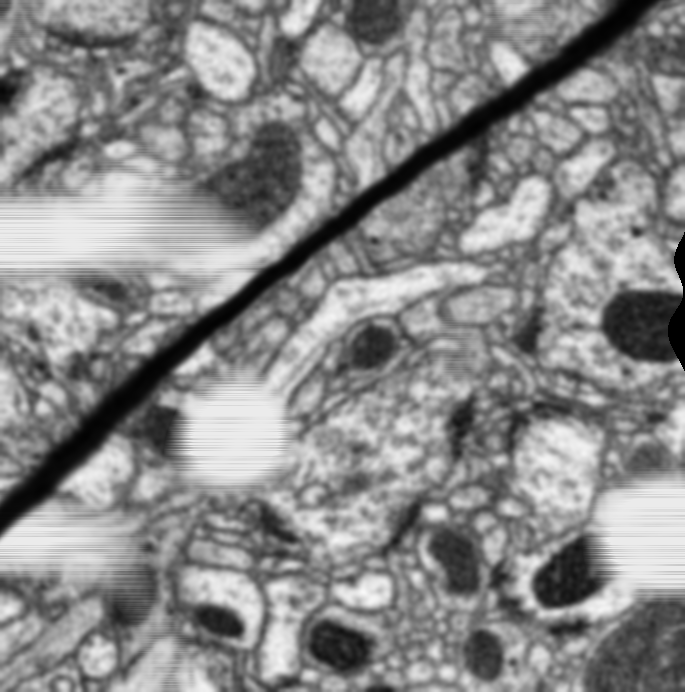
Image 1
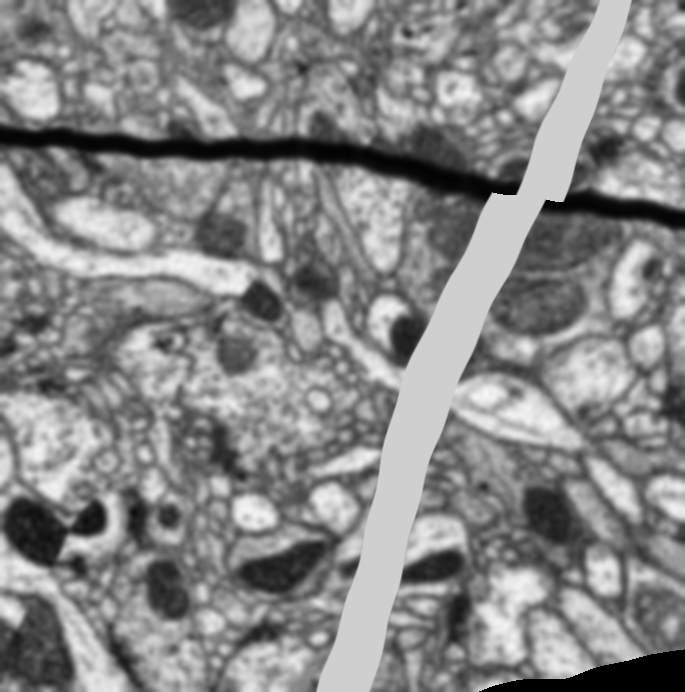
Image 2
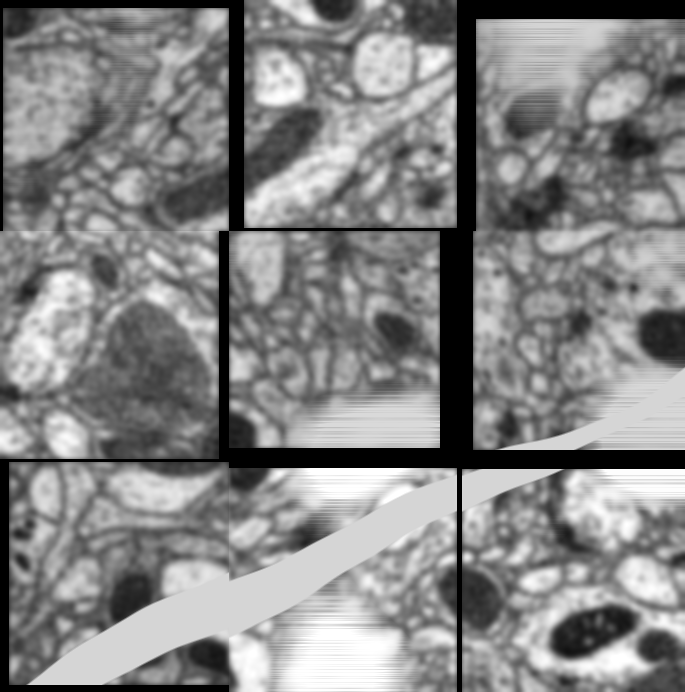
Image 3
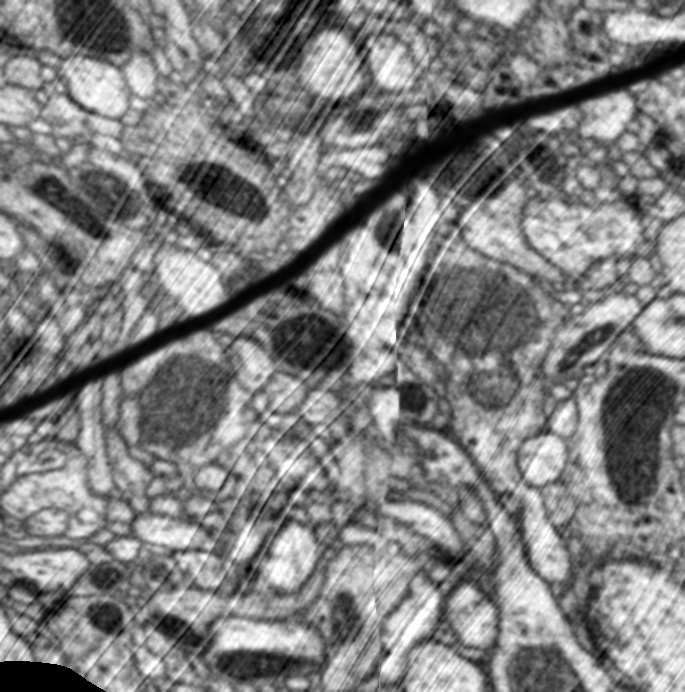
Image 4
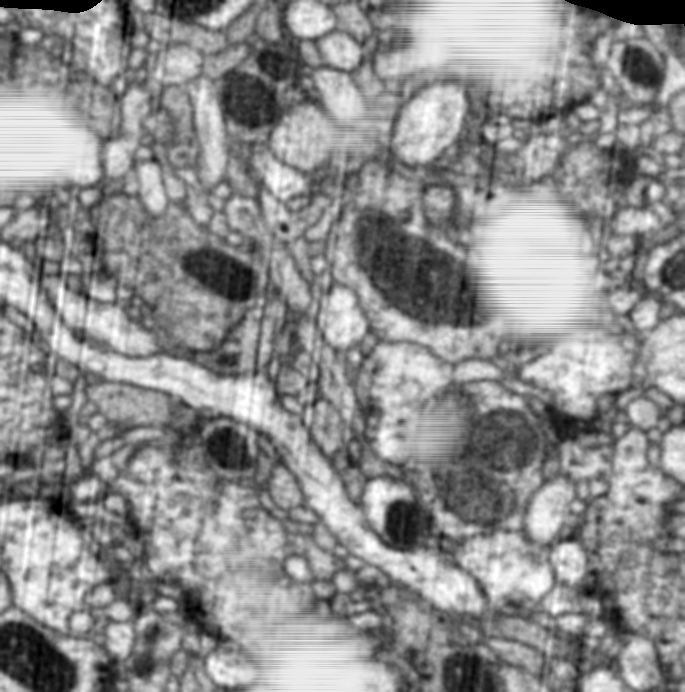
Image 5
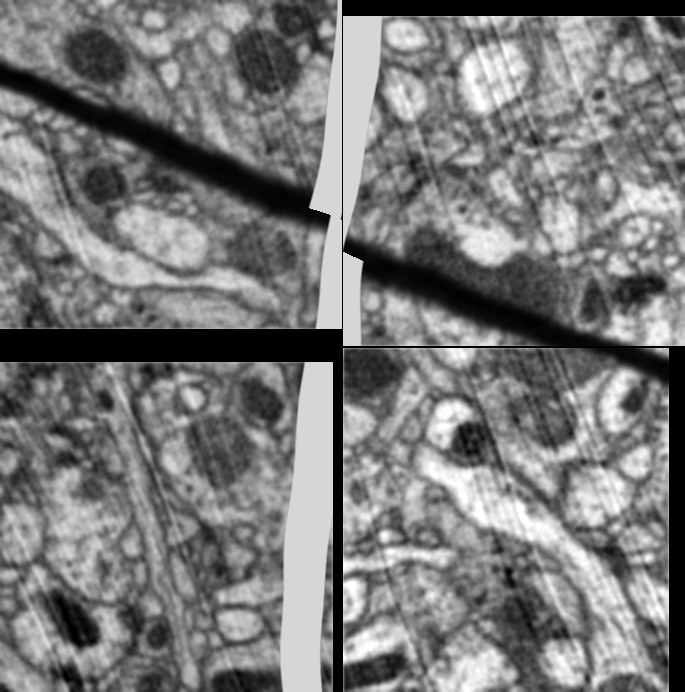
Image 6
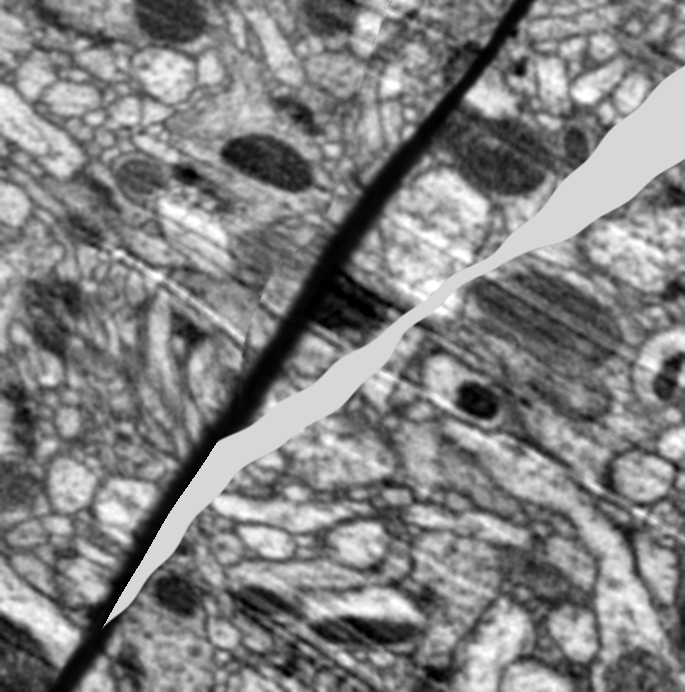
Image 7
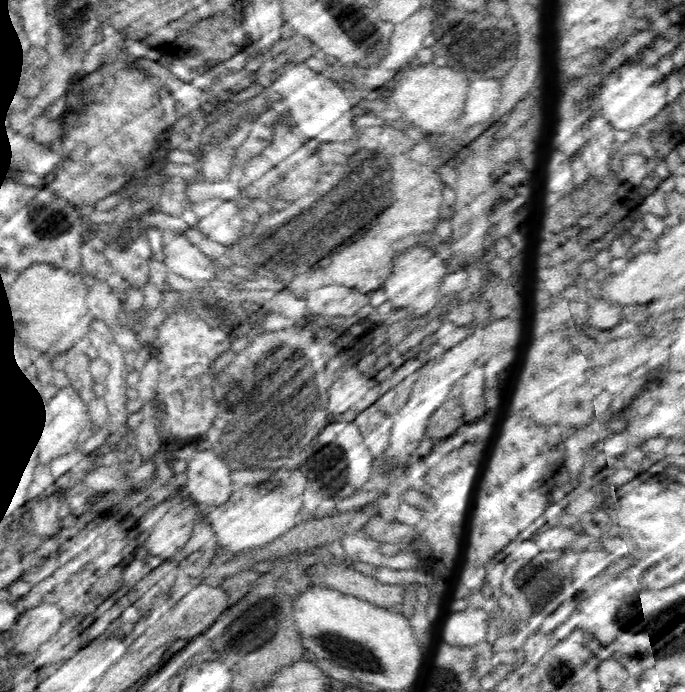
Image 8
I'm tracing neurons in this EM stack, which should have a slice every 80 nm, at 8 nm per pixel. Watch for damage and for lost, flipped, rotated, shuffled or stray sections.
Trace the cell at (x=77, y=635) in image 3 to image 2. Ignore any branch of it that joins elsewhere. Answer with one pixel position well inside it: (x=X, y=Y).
(x=602, y=565)

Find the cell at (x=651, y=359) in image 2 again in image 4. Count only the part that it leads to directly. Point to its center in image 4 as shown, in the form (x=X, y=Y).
(x=565, y=420)

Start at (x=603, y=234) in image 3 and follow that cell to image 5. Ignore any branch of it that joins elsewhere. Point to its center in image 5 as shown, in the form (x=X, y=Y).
(x=109, y=323)

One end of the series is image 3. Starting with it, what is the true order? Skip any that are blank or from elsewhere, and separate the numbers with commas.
3, 8, 1, 5, 2, 6, 7, 4

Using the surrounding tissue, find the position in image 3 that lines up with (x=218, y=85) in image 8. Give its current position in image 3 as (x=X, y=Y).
(x=160, y=60)

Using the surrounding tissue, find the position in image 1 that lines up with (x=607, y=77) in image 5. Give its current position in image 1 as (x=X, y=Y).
(x=26, y=5)

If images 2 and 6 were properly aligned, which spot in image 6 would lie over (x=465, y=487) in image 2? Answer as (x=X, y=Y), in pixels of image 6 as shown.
(x=431, y=578)

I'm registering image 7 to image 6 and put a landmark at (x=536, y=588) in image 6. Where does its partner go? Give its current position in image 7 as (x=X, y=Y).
(x=559, y=565)

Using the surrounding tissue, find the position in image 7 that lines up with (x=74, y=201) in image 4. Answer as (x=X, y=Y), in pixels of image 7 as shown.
(x=104, y=183)

